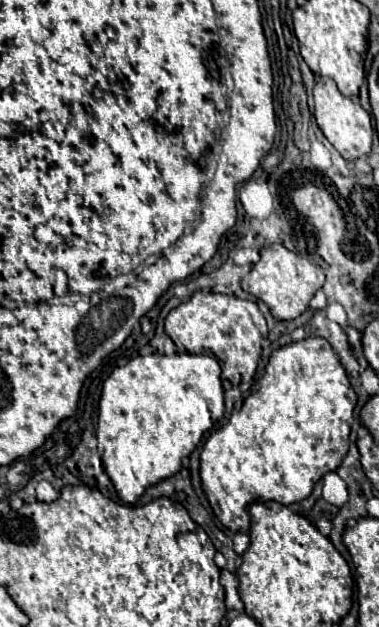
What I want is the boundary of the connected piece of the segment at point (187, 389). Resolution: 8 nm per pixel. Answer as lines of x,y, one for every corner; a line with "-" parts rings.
150,354
132,358
128,364
116,368
102,388
96,438
104,470
122,502
134,504
148,486
176,474
182,468
184,458
194,452
202,436
222,418
224,411
220,364
212,356

